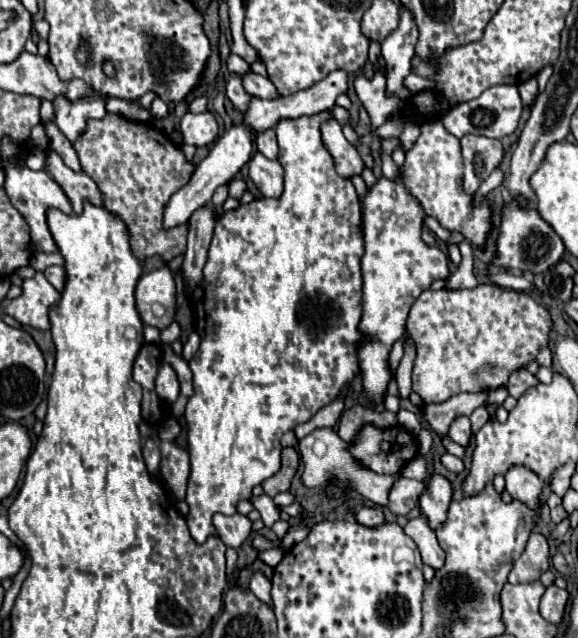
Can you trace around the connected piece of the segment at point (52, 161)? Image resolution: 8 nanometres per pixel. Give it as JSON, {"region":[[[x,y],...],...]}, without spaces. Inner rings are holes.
{"region":[[[54,150],[46,152],[44,170],[48,170],[50,176],[64,190],[64,194],[68,196],[68,200],[70,200],[70,204],[74,208],[74,214],[82,212],[84,200],[90,200],[96,206],[102,204],[102,194],[100,194],[98,186],[94,184],[94,180],[86,172],[74,172],[72,168],[68,168]]]}

